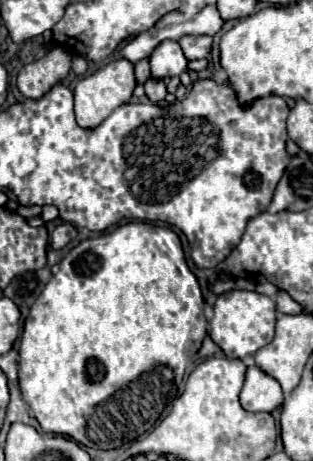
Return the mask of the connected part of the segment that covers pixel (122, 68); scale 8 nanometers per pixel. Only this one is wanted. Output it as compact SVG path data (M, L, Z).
M126 59L110 61L108 65L100 67L92 75L80 79L76 89L74 89L74 111L76 111L78 125L84 127L84 129L98 127L116 107L128 103L128 99L132 97L134 87L136 87L134 65L130 61L126 61Z

